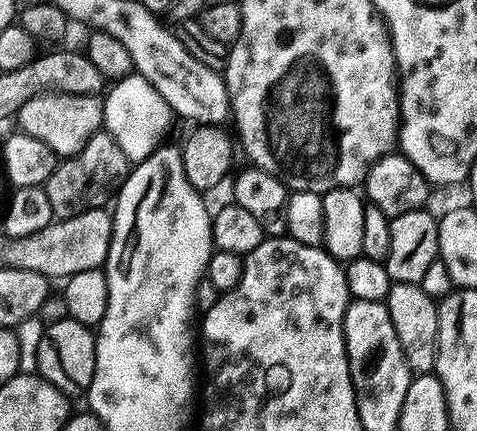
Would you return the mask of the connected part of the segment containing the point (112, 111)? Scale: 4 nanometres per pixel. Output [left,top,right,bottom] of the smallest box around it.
[103,72,175,164]

